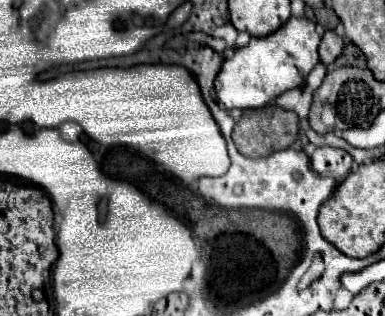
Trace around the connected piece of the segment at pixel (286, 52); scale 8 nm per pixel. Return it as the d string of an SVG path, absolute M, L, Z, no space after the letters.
M290 17L272 35L252 37L246 47L238 47L224 59L216 77L218 101L226 109L258 109L272 103L280 93L304 85L306 75L320 61L318 45L320 35L316 33L316 23L306 17Z

